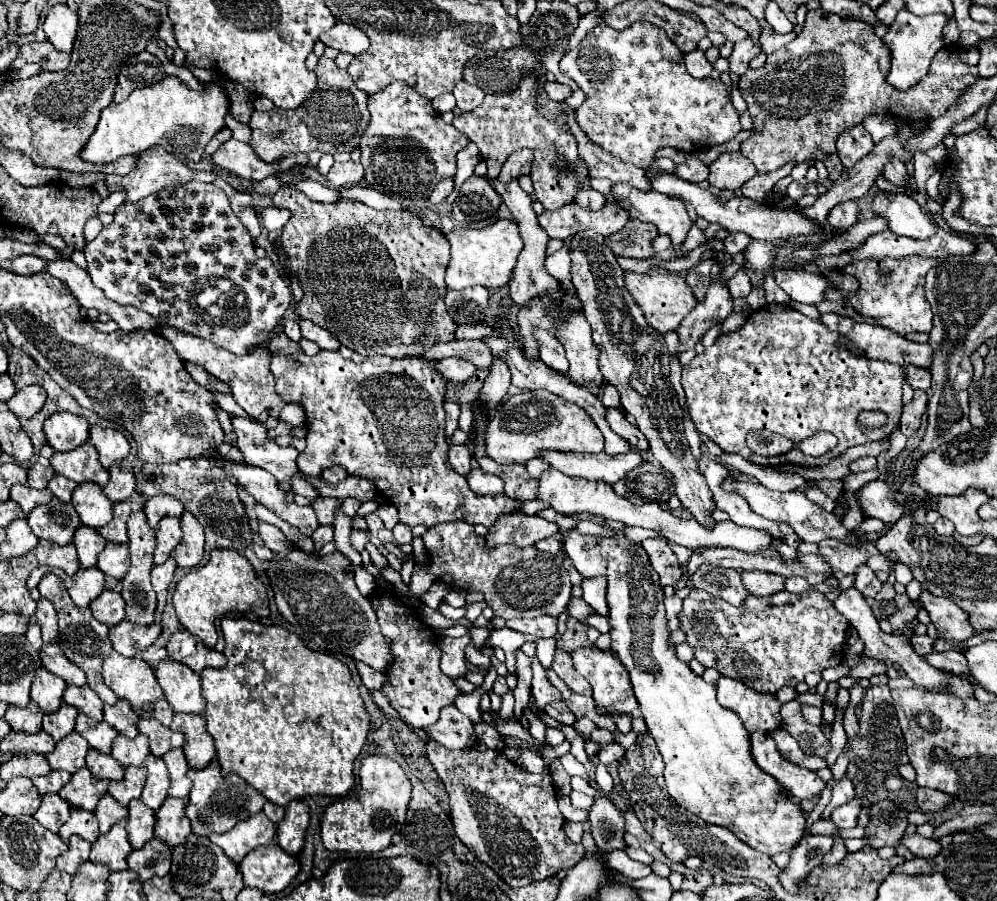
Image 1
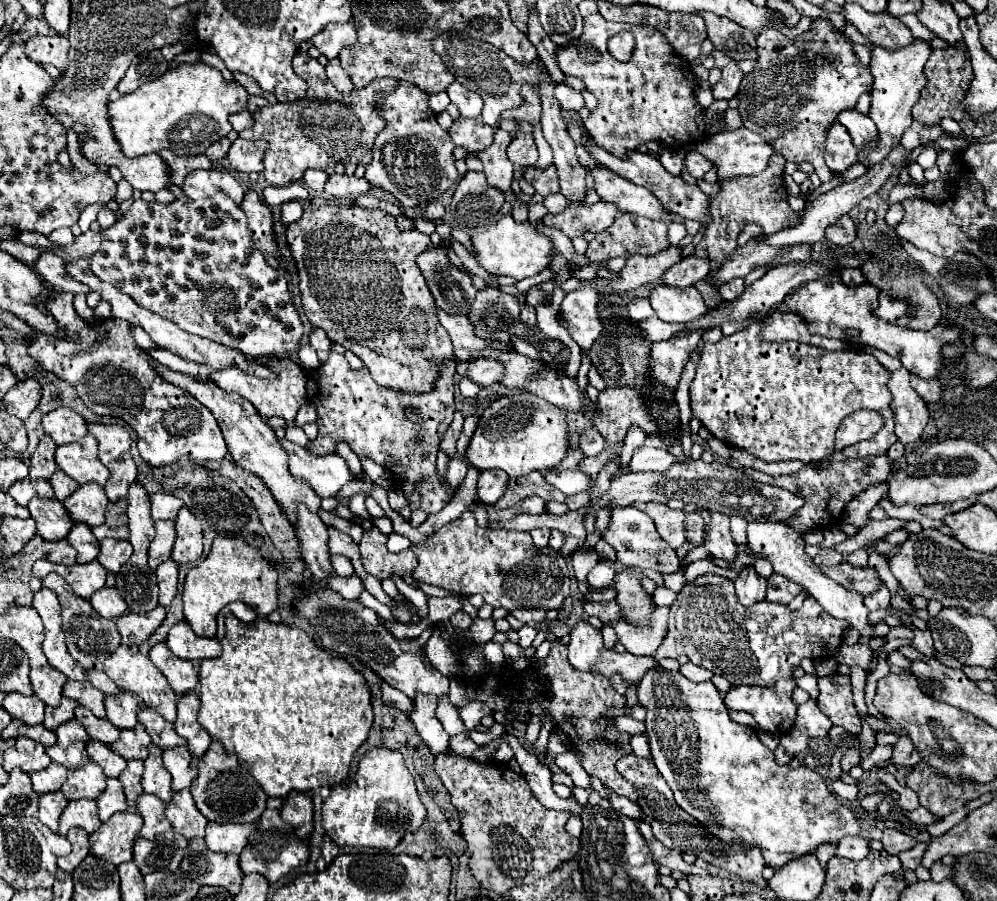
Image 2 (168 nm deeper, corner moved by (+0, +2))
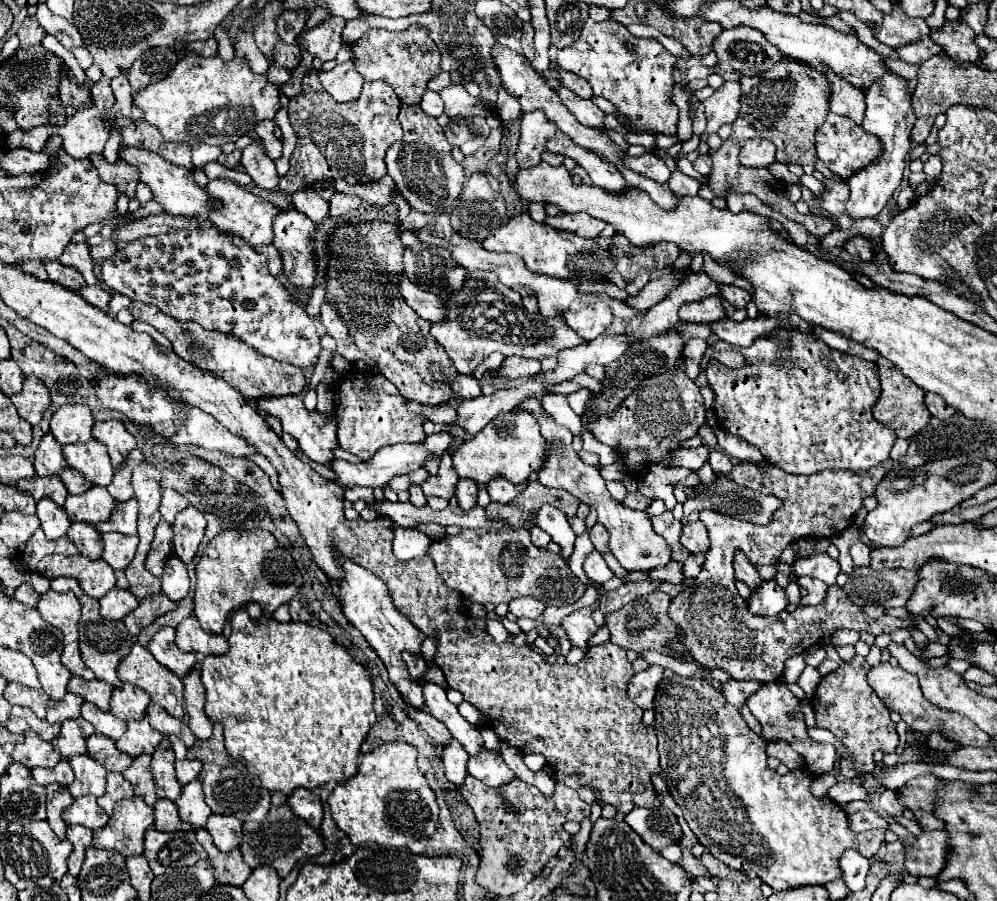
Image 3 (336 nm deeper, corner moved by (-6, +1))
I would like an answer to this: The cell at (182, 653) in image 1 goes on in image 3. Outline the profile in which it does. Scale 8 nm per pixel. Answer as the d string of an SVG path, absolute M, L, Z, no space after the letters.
M188 617L176 627L176 645L182 651L192 651L202 657L224 655L228 651L228 641L222 635L210 635L202 631L196 617Z

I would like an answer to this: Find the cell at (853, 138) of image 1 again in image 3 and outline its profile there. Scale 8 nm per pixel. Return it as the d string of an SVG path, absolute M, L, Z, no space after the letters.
M830 113L830 115L826 115L824 125L816 131L816 151L818 151L818 159L820 159L830 171L834 171L834 173L838 173L840 177L848 179L848 177L852 177L858 169L862 169L862 167L866 167L868 163L872 163L872 161L880 155L882 147L880 147L880 141L878 141L874 135L866 133L864 129L860 129L860 125L856 125L852 119Z

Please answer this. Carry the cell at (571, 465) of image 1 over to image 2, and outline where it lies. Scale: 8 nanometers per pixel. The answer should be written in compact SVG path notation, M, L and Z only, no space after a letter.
M640 446L630 462L632 472L648 472L648 470L666 470L676 462L676 456L666 452L666 448L650 448L650 446Z

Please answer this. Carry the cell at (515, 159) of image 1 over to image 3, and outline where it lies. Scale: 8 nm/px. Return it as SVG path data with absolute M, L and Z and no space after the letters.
M532 111L524 113L520 119L520 141L516 147L516 161L520 169L530 169L530 165L538 165L542 161L542 153L546 151L546 141L556 133L554 125L548 123L544 113Z

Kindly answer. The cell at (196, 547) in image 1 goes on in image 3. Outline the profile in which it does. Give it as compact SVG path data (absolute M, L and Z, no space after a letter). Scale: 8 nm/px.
M188 505L184 511L180 511L174 521L174 555L184 563L190 563L202 543L204 529L206 519L196 507Z

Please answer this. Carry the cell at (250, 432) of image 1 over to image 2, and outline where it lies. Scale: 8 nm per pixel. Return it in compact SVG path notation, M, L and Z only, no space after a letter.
M288 440L282 442L290 456L290 468L294 476L300 476L302 480L308 480L312 484L314 492L320 498L334 498L340 488L358 476L350 472L348 464L338 454L326 454L326 456L314 456L306 448L292 444Z

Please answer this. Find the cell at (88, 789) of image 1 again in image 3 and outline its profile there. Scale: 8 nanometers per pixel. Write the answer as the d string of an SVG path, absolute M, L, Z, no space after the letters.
M76 755L68 759L70 767L74 769L74 783L68 787L70 795L74 799L82 795L94 795L102 797L106 791L106 769L102 763L94 761L90 755Z

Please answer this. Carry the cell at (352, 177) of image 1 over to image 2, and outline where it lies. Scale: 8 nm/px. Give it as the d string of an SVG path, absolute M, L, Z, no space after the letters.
M332 174L326 182L326 192L338 200L350 200L366 194L370 188L366 178L346 176L346 174Z

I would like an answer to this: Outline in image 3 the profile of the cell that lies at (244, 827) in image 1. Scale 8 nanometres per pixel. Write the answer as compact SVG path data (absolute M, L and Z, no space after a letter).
M212 815L208 819L206 829L212 835L214 845L222 853L230 853L230 851L240 847L240 841L242 841L242 823L238 819L226 817L226 815Z

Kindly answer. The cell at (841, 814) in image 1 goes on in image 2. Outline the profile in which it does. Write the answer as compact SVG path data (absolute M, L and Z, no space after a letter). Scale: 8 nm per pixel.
M846 836L844 840L840 840L836 848L836 856L848 860L862 860L868 856L868 852L870 852L868 842L862 836Z

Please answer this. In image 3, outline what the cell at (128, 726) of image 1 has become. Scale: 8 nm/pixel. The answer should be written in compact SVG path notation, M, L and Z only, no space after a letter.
M124 683L122 689L114 689L112 699L110 699L110 713L122 721L130 721L130 719L142 719L144 711L150 703L150 697L146 691Z

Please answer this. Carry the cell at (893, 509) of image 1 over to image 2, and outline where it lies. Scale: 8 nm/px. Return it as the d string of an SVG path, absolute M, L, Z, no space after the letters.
M970 496L966 500L960 500L960 502L952 502L952 504L934 504L932 508L918 508L924 516L928 518L934 518L934 520L944 520L946 514L954 514L954 512L960 512L960 510L966 510L968 506L972 506L976 502L976 496Z

